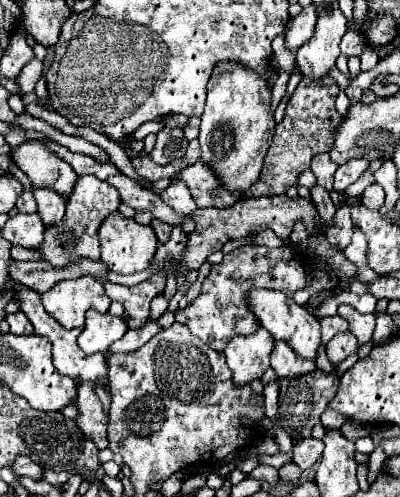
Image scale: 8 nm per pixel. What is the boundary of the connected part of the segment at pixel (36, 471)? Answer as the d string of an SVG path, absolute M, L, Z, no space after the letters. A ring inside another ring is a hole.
M17 456L15 460L13 460L13 464L9 466L15 474L19 474L19 476L29 476L29 478L35 478L35 480L39 480L41 478L41 466L39 464L35 464L29 456Z

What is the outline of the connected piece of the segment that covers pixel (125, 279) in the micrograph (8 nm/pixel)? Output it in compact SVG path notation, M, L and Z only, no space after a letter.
M152 260L149 268L147 268L147 270L144 270L143 272L137 272L131 275L121 275L110 271L109 276L107 276L107 280L109 282L113 282L114 284L134 286L147 280L149 277L152 276L153 272L154 272L154 268L153 268L153 260Z

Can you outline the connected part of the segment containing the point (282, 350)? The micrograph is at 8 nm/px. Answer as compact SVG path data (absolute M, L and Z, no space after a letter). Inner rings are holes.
M275 342L275 348L271 352L271 368L277 374L277 380L297 374L309 374L315 370L315 362L301 360L285 342Z

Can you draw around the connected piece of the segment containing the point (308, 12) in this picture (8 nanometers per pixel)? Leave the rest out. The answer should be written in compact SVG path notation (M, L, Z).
M309 4L301 10L301 14L297 14L295 18L289 20L289 28L285 34L285 44L291 50L297 50L299 46L303 46L315 32L315 24L319 20L319 12L315 4Z

